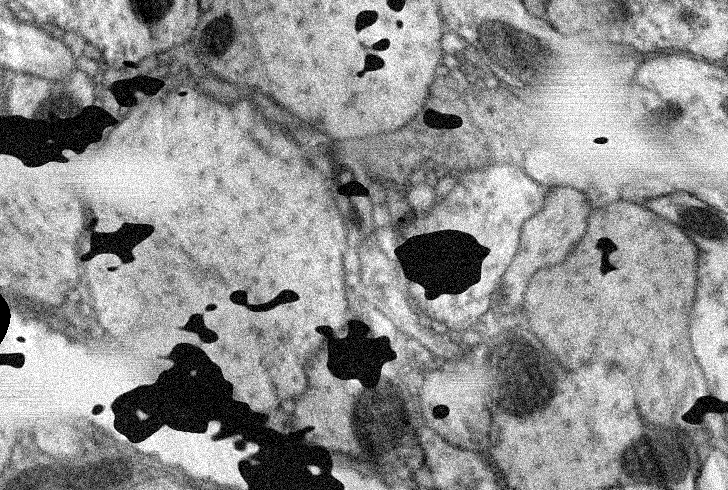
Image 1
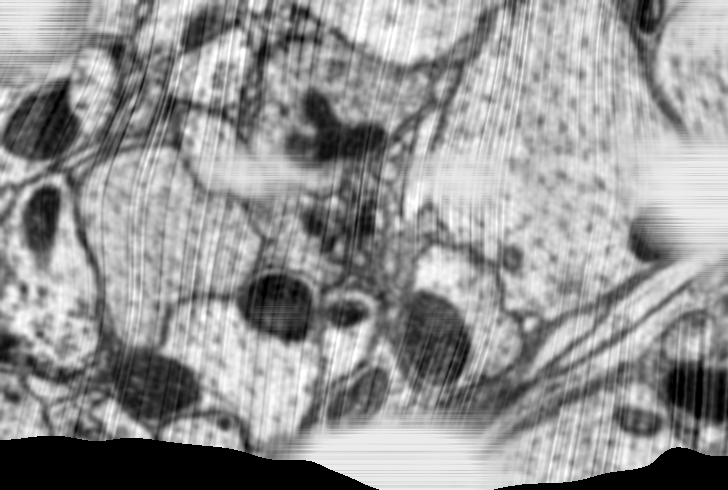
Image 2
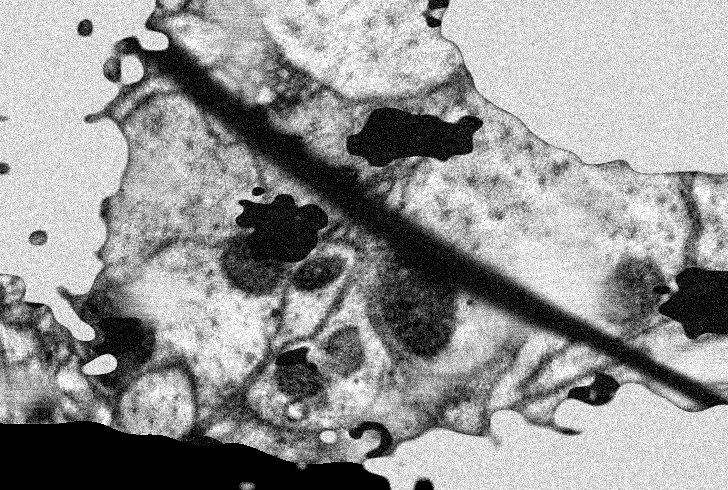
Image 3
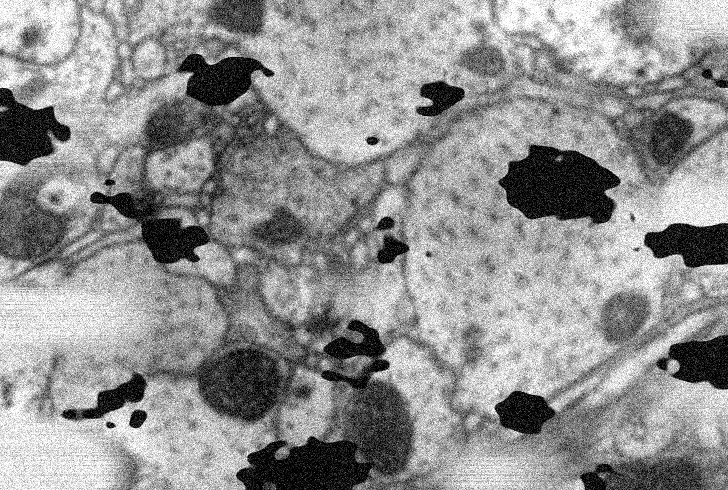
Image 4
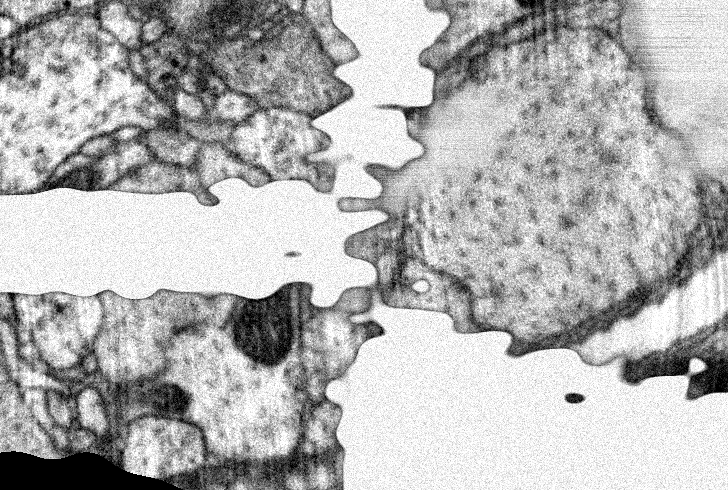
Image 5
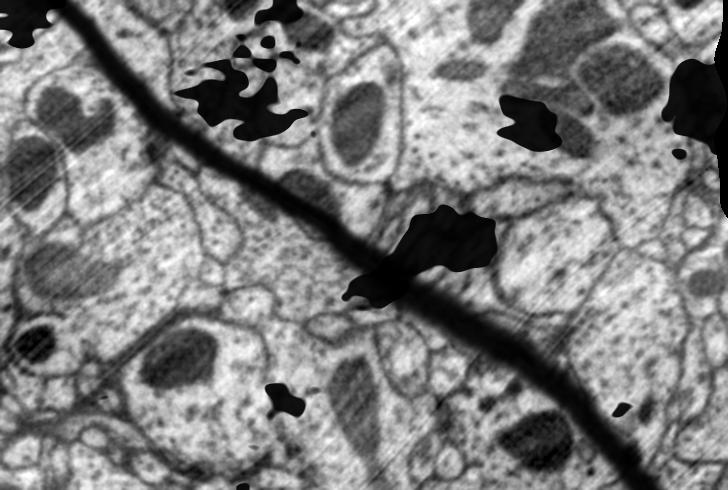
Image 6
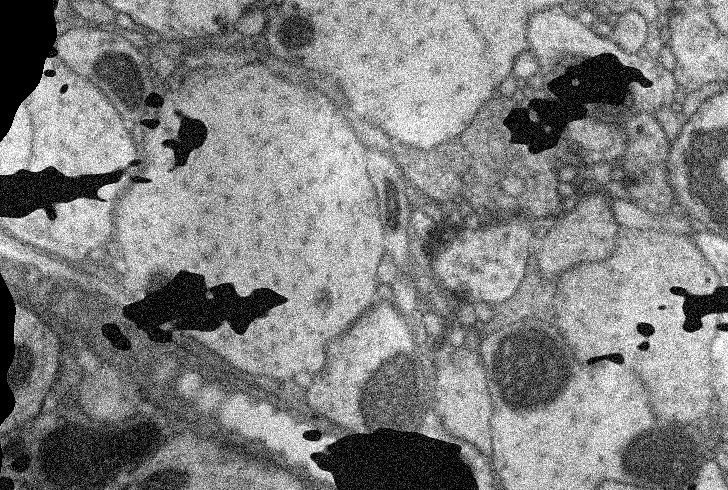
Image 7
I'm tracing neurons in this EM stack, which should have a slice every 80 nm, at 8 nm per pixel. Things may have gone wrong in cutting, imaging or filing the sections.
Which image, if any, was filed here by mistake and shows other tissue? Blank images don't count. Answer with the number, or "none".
6

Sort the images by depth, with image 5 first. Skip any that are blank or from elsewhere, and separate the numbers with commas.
5, 1, 7, 4, 2, 3

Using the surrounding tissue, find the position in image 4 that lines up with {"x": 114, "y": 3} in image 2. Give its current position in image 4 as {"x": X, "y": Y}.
{"x": 80, "y": 87}

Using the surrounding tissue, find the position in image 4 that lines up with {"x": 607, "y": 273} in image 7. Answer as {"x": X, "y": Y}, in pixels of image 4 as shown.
{"x": 172, "y": 291}

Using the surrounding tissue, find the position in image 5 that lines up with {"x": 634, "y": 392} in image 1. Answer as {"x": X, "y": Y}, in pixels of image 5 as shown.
{"x": 162, "y": 344}

